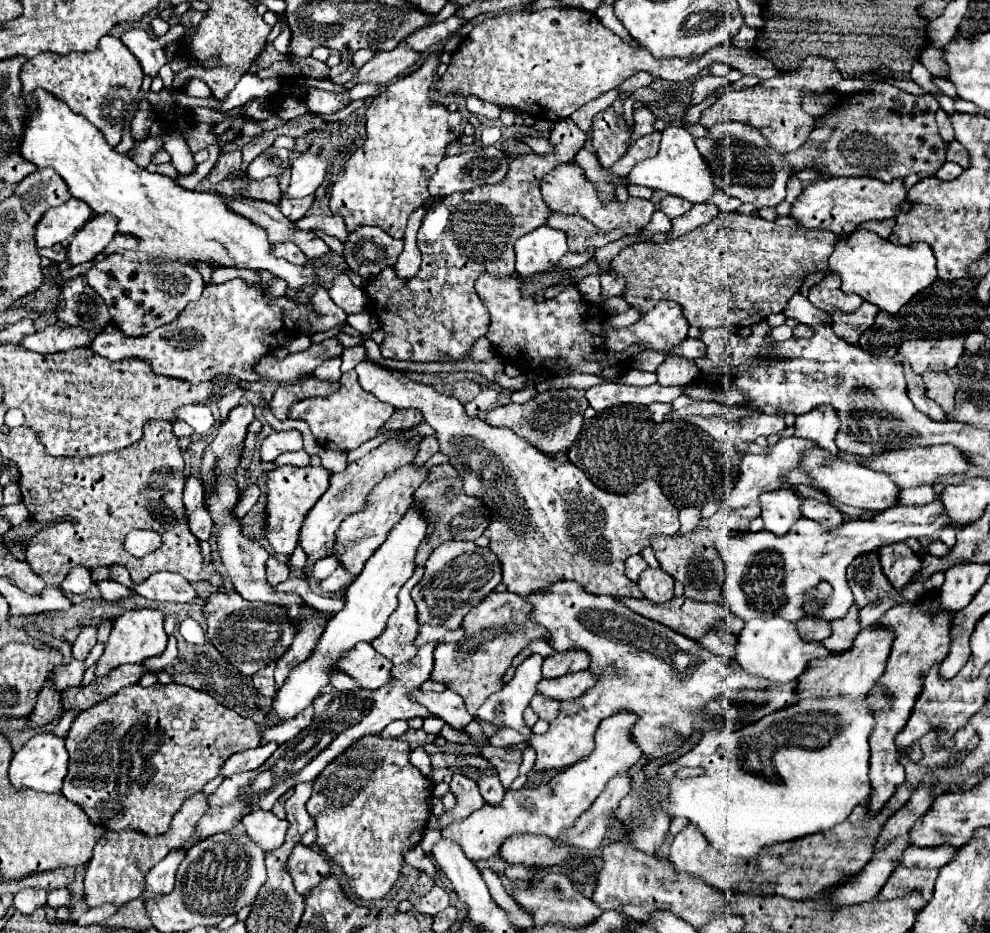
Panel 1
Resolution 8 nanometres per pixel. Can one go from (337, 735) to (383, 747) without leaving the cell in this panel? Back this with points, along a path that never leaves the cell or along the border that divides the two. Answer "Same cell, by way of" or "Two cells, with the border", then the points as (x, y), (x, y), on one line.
Two cells, with the border (313, 782), (318, 777), (318, 774), (336, 756), (343, 754), (344, 750), (349, 749), (360, 738), (366, 737), (368, 734), (381, 734)

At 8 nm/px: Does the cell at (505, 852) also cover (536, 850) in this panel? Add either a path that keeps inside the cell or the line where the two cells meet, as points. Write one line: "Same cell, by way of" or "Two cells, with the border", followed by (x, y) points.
Same cell, by way of (521, 853)

